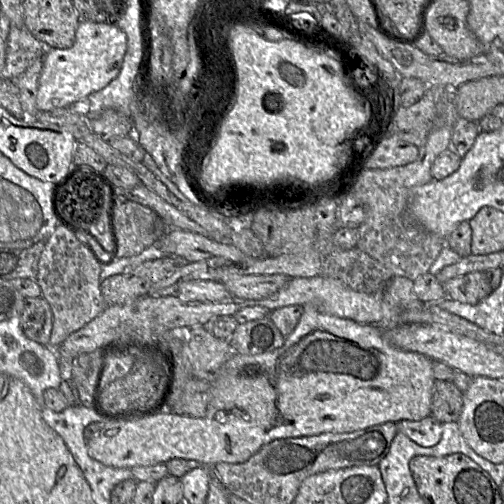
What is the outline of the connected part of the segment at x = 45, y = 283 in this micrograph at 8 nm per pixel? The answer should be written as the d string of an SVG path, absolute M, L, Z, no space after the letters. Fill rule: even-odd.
M65 224L58 225L46 240L38 262L36 282L53 313L53 328L48 345L52 349L57 349L67 337L105 310L106 302L100 289L102 266L92 250L79 241L75 231Z

